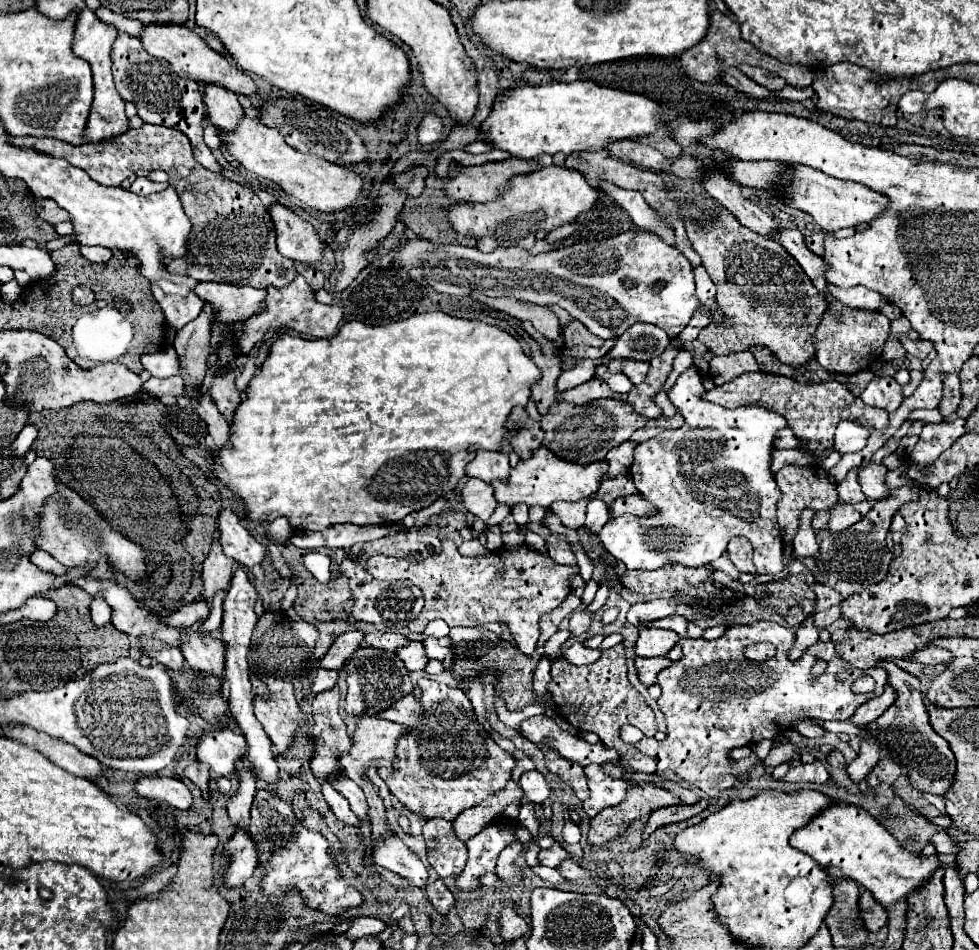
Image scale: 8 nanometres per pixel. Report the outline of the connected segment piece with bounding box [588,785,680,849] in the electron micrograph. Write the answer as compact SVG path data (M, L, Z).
M632 785L626 797L614 805L602 809L592 821L588 831L588 845L604 847L616 837L624 837L632 821L650 815L652 811L668 805L678 805L680 799L672 791L664 791L654 785Z

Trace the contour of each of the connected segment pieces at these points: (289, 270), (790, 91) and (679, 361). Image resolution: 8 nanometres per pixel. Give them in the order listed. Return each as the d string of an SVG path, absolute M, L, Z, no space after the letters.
M142 125L140 129L128 129L116 139L86 143L72 147L58 139L34 139L34 137L10 137L12 147L32 147L38 153L52 157L64 157L74 167L84 169L100 185L118 187L126 177L138 171L162 169L170 175L170 185L176 189L182 207L192 223L188 237L188 259L164 259L164 265L174 275L190 275L196 281L216 281L230 285L250 285L266 289L270 285L284 287L296 277L292 259L286 259L276 249L274 223L254 195L254 191L242 183L230 181L224 175L216 175L206 167L200 167L192 155L188 137L182 131Z
M784 87L784 89L780 89L780 91L776 91L774 93L778 99L790 99L790 101L804 101L804 99L808 99L808 97L812 97L812 87L808 87L808 89L794 89L794 87Z
M682 349L682 351L680 351L680 353L676 355L676 359L674 359L674 367L672 367L674 371L672 371L670 375L668 375L670 379L668 379L666 383L664 383L662 391L664 391L664 393L668 393L668 391L670 391L670 387L672 387L674 383L676 383L676 379L680 377L680 373L682 373L682 371L686 371L686 369L688 369L690 365L692 365L692 353L690 353L690 351L684 351L684 349Z

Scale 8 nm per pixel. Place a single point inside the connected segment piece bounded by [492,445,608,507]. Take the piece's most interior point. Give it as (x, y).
(540, 480)

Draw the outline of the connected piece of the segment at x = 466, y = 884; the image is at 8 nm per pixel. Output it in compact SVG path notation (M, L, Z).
M492 823L467 842L468 860L456 879L456 887L470 891L478 887L478 877L496 869L496 859L504 847L514 841L512 825Z

